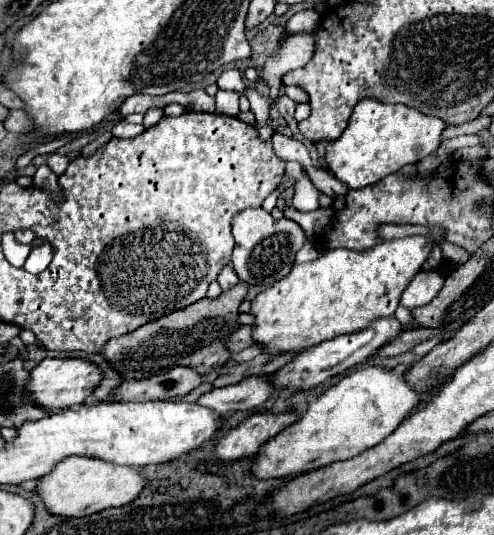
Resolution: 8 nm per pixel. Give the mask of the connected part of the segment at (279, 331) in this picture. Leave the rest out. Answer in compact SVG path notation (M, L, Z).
M428 227L428 235L412 235L392 241L380 241L366 251L350 251L342 247L330 249L310 263L294 265L284 279L280 279L266 291L258 293L256 299L252 301L250 313L256 315L254 341L262 343L268 349L268 353L300 351L344 333L362 331L370 321L394 315L402 291L410 283L410 279L422 269L422 263L428 259L434 245L440 245L442 241L444 241L444 229Z

